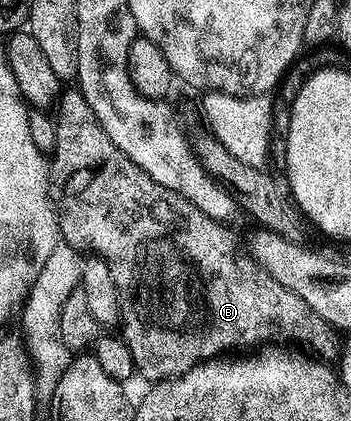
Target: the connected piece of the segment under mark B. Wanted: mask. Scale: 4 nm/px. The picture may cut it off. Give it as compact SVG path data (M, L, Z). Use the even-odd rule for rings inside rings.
M77 89L71 91L64 90L60 94L57 104L57 110L53 115L55 128L57 129L57 145L54 155L49 159L49 183L53 188L53 202L55 213L59 217L59 233L62 242L69 244L73 249L80 253L90 253L92 256L101 258L105 265L109 265L109 273L113 273L113 282L117 285L117 297L119 298L119 327L121 328L121 337L125 345L129 345L129 353L133 353L136 372L148 379L148 384L154 385L160 381L170 381L176 379L179 375L184 375L189 369L193 369L198 363L204 362L218 356L229 347L239 347L245 343L257 343L261 339L271 335L293 335L297 339L304 339L311 343L318 335L328 334L329 328L326 321L297 293L285 289L280 282L275 281L266 270L256 263L250 254L239 252L239 247L235 244L235 239L229 232L223 231L224 224L217 219L210 219L201 209L197 209L195 203L189 202L185 197L181 197L173 189L165 189L165 185L157 185L149 173L145 173L135 164L132 159L125 157L117 145L101 129L93 109L89 109L89 101Z

